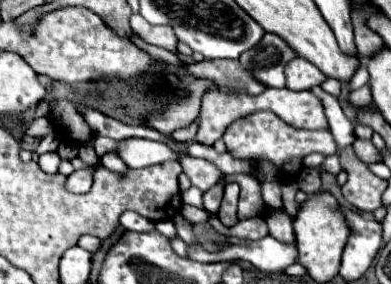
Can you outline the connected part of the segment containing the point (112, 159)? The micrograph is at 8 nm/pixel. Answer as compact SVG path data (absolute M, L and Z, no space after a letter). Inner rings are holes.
M104 154L104 156L100 158L100 162L102 162L102 166L104 166L104 168L108 168L108 170L110 170L110 172L114 172L114 174L118 172L120 176L128 170L128 168L126 168L126 164L124 164L116 154Z

